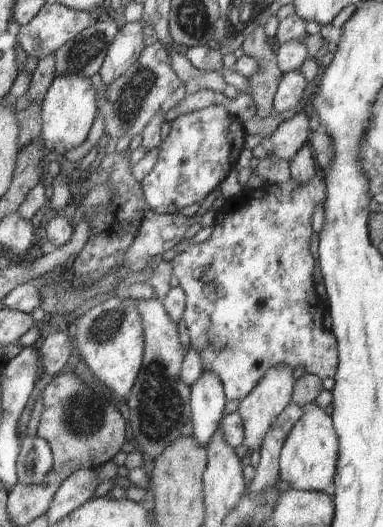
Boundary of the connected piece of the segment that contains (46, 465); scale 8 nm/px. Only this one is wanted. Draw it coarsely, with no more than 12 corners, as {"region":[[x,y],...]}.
{"region":[[27,435],[16,473],[22,485],[44,483],[53,465],[44,438]]}

